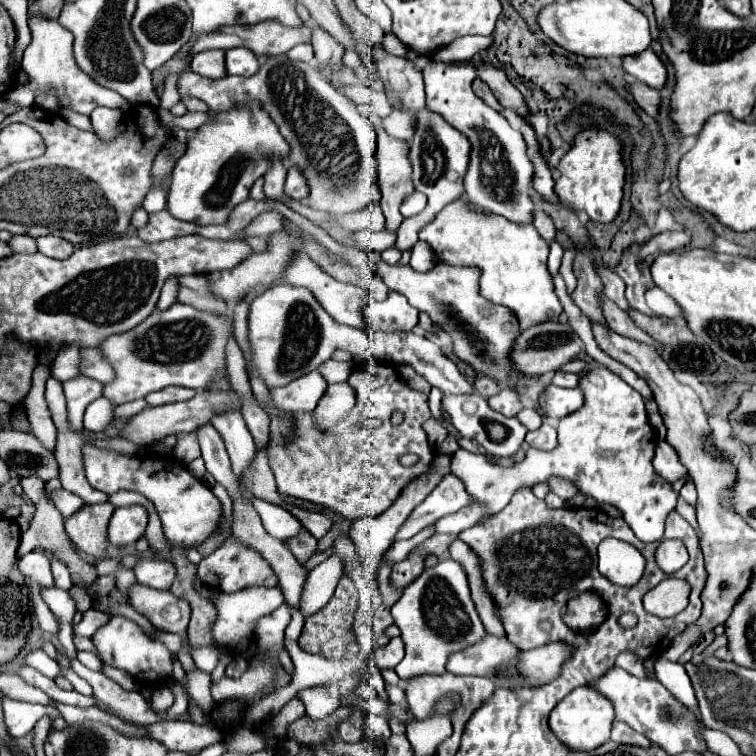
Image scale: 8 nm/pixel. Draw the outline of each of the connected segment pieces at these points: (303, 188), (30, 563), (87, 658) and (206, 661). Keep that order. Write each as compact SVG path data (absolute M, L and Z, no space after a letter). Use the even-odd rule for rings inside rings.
M292 167L288 169L284 195L294 201L302 201L304 197L308 197L308 183L304 181L304 175L298 169L292 169Z
M34 550L19 559L18 569L25 577L34 579L35 573L42 573L44 577L40 579L40 583L52 585L53 577L50 564L48 557Z
M78 651L78 661L80 661L84 667L92 669L92 671L100 671L100 669L102 669L100 657L98 657L96 653L90 653L90 651Z
M200 647L200 649L192 649L196 667L200 671L212 671L218 665L218 649L216 647Z

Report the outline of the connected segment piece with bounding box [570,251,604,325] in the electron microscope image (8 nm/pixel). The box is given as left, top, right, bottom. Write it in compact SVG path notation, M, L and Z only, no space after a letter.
M576 251L574 273L578 277L578 287L574 293L570 293L570 299L588 319L600 321L604 325L604 317L600 317L600 277L596 277L596 269L592 269L592 257L588 257L588 253Z

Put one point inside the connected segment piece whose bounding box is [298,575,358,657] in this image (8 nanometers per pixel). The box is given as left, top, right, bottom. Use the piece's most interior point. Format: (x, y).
(330, 629)

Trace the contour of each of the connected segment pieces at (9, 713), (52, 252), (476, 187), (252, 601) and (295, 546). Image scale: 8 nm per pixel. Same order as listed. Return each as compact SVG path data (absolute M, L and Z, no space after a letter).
M8 697L2 699L2 705L4 705L4 723L12 739L28 735L38 723L38 719L42 719L44 715L50 719L60 717L60 711L50 705L34 705L34 703L14 701Z
M38 237L36 239L36 245L38 245L38 251L46 257L52 257L52 259L66 259L72 255L74 251L74 245L70 245L68 241L60 239L60 237Z
M430 61L430 65L424 69L426 107L428 111L444 117L472 145L464 183L468 201L506 217L512 223L530 223L534 203L528 195L528 189L532 185L534 165L528 157L526 143L522 133L514 131L502 113L494 111L474 95L474 79L474 65L448 65L442 61Z
M248 587L248 589L236 591L236 593L220 593L218 599L216 599L218 619L216 619L214 627L212 627L214 641L226 645L228 649L236 649L240 639L252 637L256 619L266 615L266 613L272 613L274 609L284 605L284 601L286 599L284 599L284 595L282 595L282 591L278 587L270 587L270 589L268 587Z
M300 529L300 533L292 539L286 541L286 547L292 551L292 555L304 565L314 553L316 553L316 539L306 531L306 529Z

